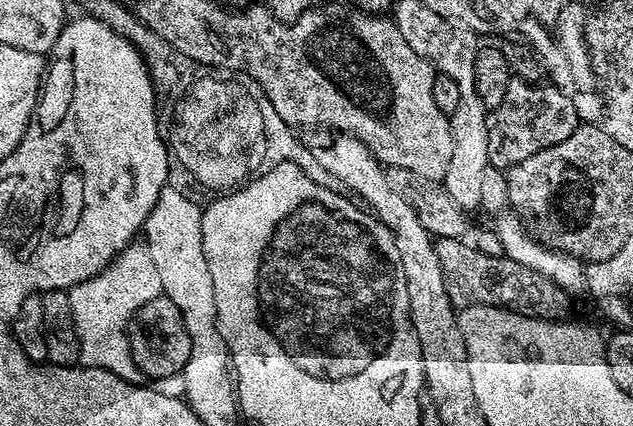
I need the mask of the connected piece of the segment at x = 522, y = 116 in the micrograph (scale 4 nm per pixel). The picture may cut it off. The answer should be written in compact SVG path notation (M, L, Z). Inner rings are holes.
M512 78L504 90L504 102L486 113L488 126L488 158L497 169L508 170L548 146L556 146L568 138L578 127L576 106L550 82L531 82Z

